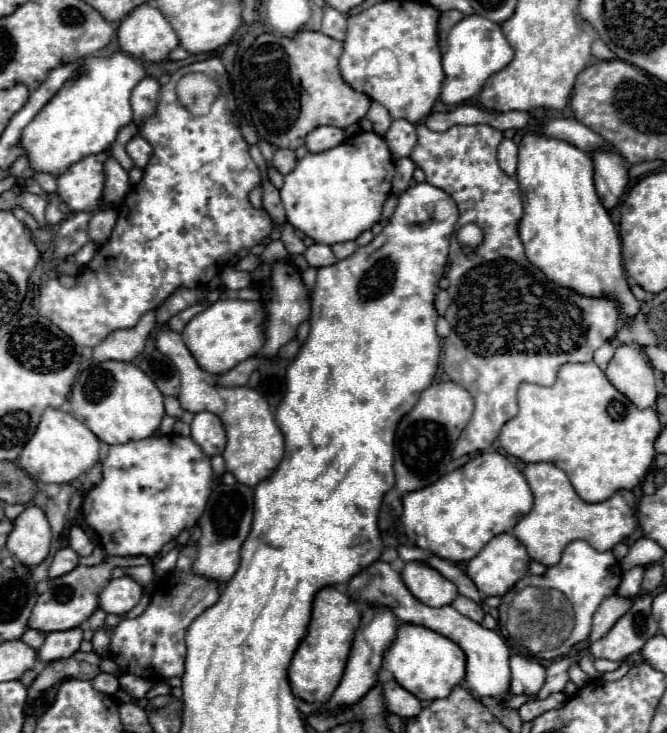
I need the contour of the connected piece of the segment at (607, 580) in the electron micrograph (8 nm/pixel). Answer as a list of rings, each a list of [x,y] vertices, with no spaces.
[[[574,540],[570,542],[564,552],[562,552],[562,558],[558,564],[550,566],[546,574],[542,576],[526,576],[522,578],[514,588],[512,592],[520,592],[520,588],[526,588],[526,586],[538,586],[538,588],[556,588],[560,592],[564,592],[564,596],[568,596],[568,600],[572,600],[572,608],[576,612],[576,628],[572,630],[572,636],[562,644],[560,652],[552,658],[560,658],[560,656],[566,656],[578,642],[584,642],[588,640],[590,636],[590,626],[592,626],[592,614],[596,612],[596,608],[600,606],[600,602],[612,592],[616,592],[618,584],[622,580],[622,568],[618,564],[618,560],[614,558],[614,554],[608,550],[608,552],[596,552],[588,542],[584,540]]]

